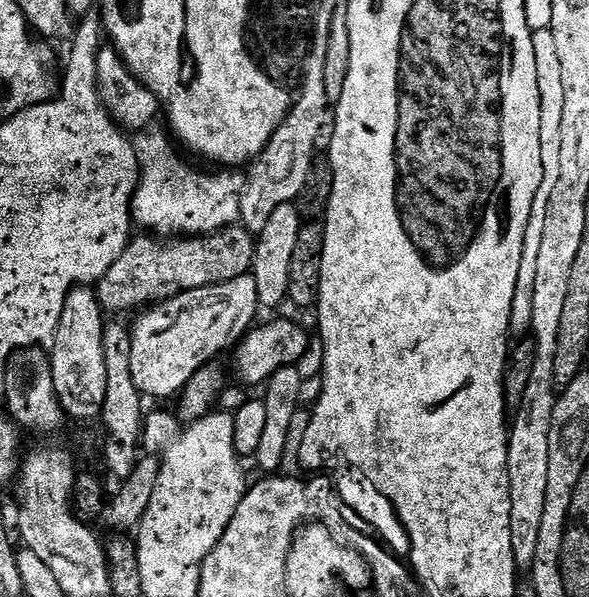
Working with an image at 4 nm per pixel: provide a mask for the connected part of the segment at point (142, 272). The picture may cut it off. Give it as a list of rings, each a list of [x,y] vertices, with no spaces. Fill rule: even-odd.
[[[241,225],[221,227],[211,235],[174,237],[169,241],[150,233],[139,236],[139,239],[138,236],[131,238],[112,269],[108,269],[96,284],[96,298],[103,312],[130,311],[133,307],[140,309],[151,301],[176,295],[179,291],[220,285],[251,274],[254,265],[256,239]]]

